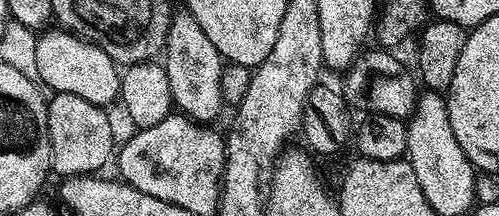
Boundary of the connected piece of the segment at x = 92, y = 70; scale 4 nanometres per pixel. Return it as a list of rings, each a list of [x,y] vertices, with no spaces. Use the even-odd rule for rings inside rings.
[[[42,31],[38,35],[35,46],[38,81],[46,89],[53,88],[49,90],[54,93],[76,94],[87,102],[102,106],[109,106],[112,100],[114,103],[121,91],[121,72],[115,61],[97,44],[93,44],[90,40],[82,40],[74,32],[49,31]]]

